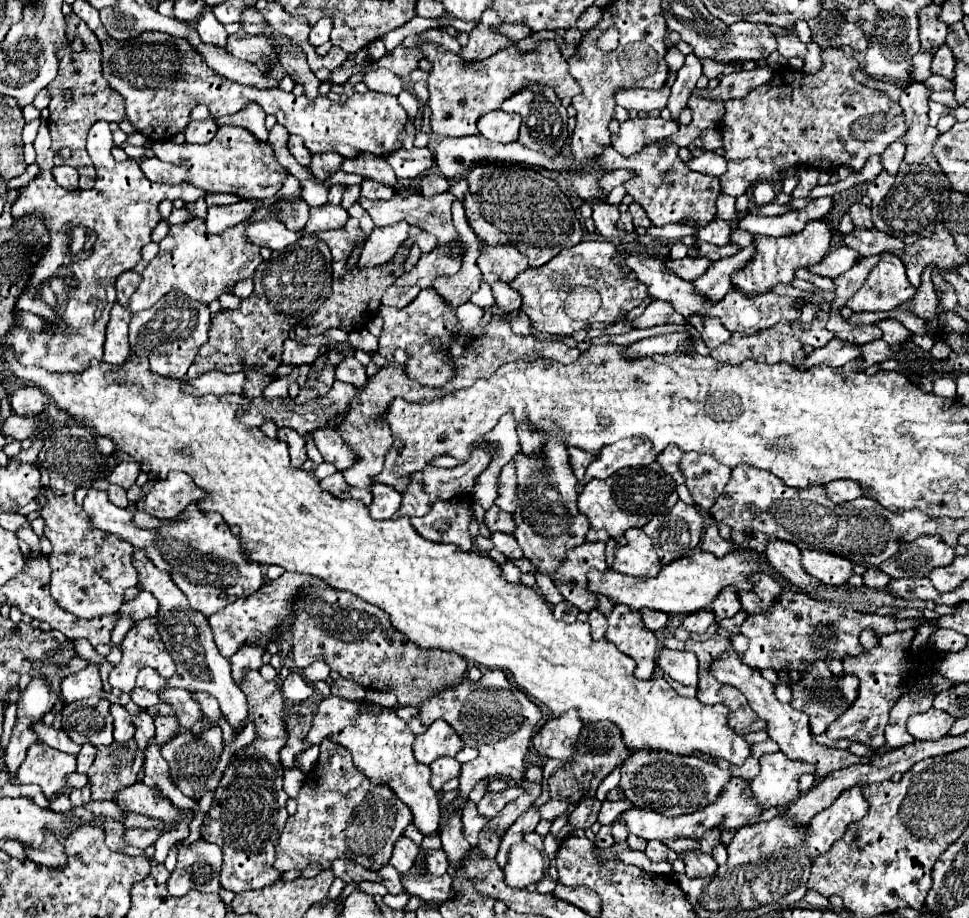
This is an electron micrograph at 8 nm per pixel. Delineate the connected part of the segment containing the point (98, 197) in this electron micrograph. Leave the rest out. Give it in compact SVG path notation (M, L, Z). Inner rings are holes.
M100 120L90 128L87 140L86 150L92 160L97 173L97 188L92 190L64 190L56 184L52 172L40 172L32 182L28 182L22 188L20 198L12 206L12 216L14 220L22 220L26 214L40 214L44 218L44 224L50 230L50 248L46 256L40 260L40 264L34 268L24 294L20 296L16 308L20 312L30 312L36 316L42 316L48 322L50 328L42 332L30 332L22 328L22 320L18 316L18 322L14 322L10 334L4 338L4 344L10 346L16 354L16 360L22 366L40 366L50 372L84 372L90 366L90 360L102 360L102 346L104 346L104 332L106 324L110 320L110 308L116 302L116 288L114 282L116 278L132 270L140 260L140 250L150 242L150 234L154 226L160 222L160 212L158 204L162 200L184 200L184 202L194 202L200 196L206 196L204 190L192 186L192 184L178 184L178 186L164 186L164 184L152 184L148 178L142 174L140 166L136 160L124 160L116 162L111 154L114 147L112 131L109 123ZM94 302L102 304L102 318L94 318ZM58 324L66 324L66 330L54 330Z

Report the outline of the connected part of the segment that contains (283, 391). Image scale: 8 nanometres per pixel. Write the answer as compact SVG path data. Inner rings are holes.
M295 366L288 377L276 378L264 390L264 398L272 400L276 398L287 398L288 387L292 382L296 382L299 376L299 367Z

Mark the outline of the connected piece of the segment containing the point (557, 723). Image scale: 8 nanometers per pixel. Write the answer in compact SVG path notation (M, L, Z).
M564 712L562 716L550 718L542 724L542 728L532 738L532 746L536 746L536 752L540 756L570 760L580 728L582 728L582 720L578 718L578 714Z

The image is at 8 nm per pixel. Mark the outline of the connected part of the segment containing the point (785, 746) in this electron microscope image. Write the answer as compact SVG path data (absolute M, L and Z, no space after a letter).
M728 652L724 654L722 658L718 658L712 666L712 676L722 682L722 684L728 684L728 686L734 686L738 688L746 698L748 698L748 704L752 706L752 710L768 722L768 734L772 740L778 742L780 750L790 758L790 760L802 760L802 762L808 762L808 764L814 764L816 772L814 776L816 778L824 778L828 776L832 770L840 770L840 768L848 768L850 764L870 764L872 756L854 756L850 754L848 750L838 750L838 748L828 748L828 746L820 746L812 732L810 732L810 722L808 722L808 716L804 712L798 712L794 710L790 704L782 704L778 702L778 698L774 696L774 686L762 678L762 674L754 668L748 668L738 656L736 652Z

